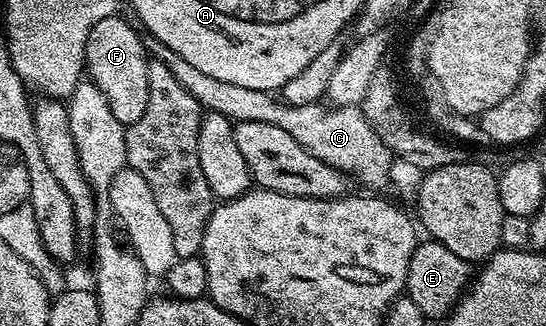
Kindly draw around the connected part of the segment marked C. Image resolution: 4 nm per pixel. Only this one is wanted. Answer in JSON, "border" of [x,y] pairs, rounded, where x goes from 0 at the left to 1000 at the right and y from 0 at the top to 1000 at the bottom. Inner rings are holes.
{"border":[[[282,129],[277,144],[278,178],[299,187],[299,199],[328,248],[357,310],[375,340],[408,347],[408,359],[432,374],[489,371],[496,383],[511,383],[524,408],[533,408],[570,482],[584,482],[599,506],[606,506],[641,552],[663,561],[668,574],[705,574],[712,561],[712,521],[720,512],[723,479],[694,420],[694,408],[678,383],[659,325],[612,328],[593,313],[562,322],[533,322],[502,298],[491,279],[451,273],[445,261],[423,261],[423,248],[401,248],[401,236],[386,236],[366,212],[357,212],[350,187],[342,187],[328,163]]]}

